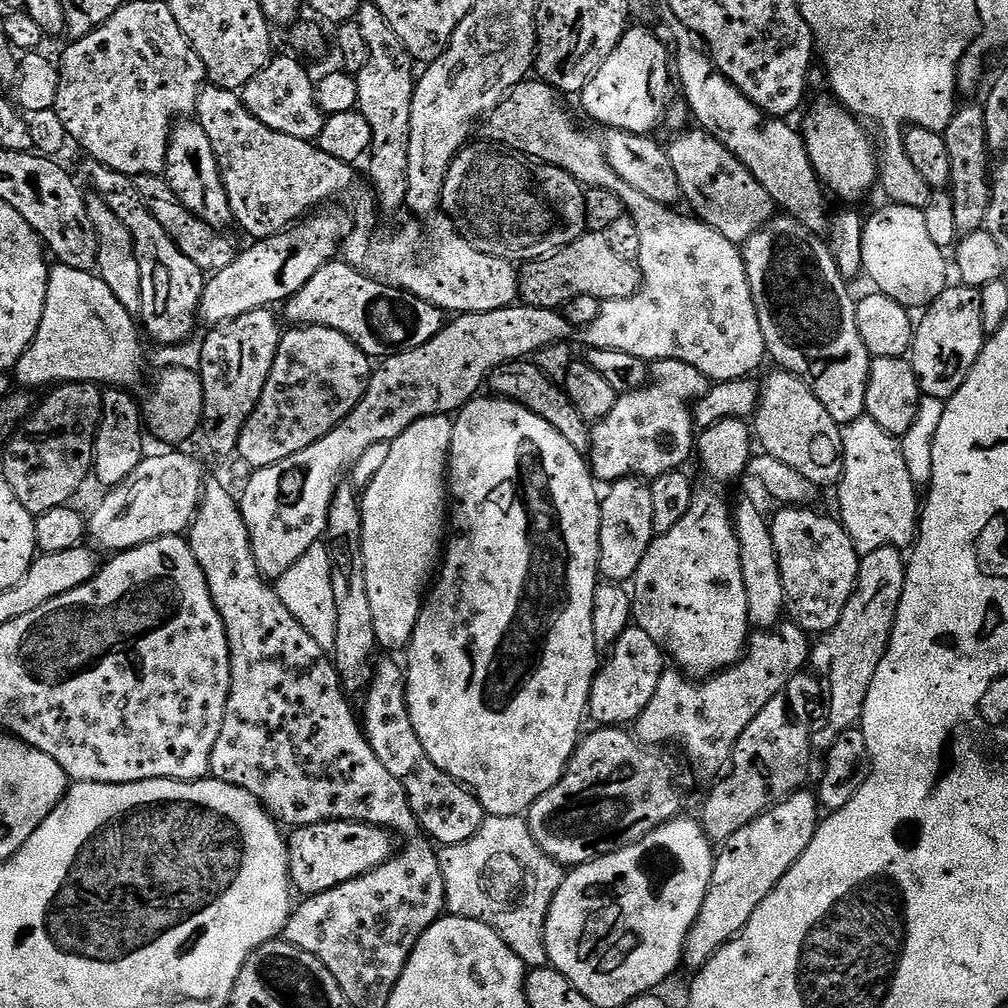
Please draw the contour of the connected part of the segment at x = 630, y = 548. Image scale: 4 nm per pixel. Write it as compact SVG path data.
M637 477L613 481L604 500L598 504L599 566L597 573L607 581L622 582L633 579L646 550L656 537L651 489Z

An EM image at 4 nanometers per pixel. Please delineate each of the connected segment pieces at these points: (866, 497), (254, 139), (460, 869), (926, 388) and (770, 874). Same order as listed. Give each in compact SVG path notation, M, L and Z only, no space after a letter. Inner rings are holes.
M867 414L843 425L840 447L844 449L844 472L840 476L838 519L852 540L857 553L879 548L907 549L918 531L916 484L908 460L900 449L901 441L891 436Z
M212 90L207 95L197 97L196 115L206 137L212 138L216 149L220 150L227 170L222 174L228 206L233 216L242 223L243 230L253 239L264 239L287 231L293 224L302 220L308 213L315 211L330 198L346 191L352 184L353 170L347 163L320 151L311 141L271 132L268 127L258 122L256 116L249 114L243 103L223 93ZM235 167L246 167L250 172L236 172Z
M488 816L481 822L480 829L477 832L475 829L462 843L441 847L438 857L447 911L493 928L529 969L545 967L548 955L544 945L544 919L566 872L534 842L527 823L520 816Z
M954 284L944 289L935 302L923 311L922 320L917 321L913 331L912 346L909 349L910 363L920 383L921 393L939 402L947 402L962 386L969 376L970 369L980 356L986 334L983 311L986 307L982 302L983 293L968 285Z
M801 790L785 796L778 804L772 805L767 812L763 812L758 818L754 818L742 830L738 830L729 840L723 841L724 848L715 853L712 866L712 877L708 883L706 896L698 910L698 916L688 931L688 940L682 957L683 967L691 970L703 968L704 963L718 949L723 948L730 940L736 939L740 932L748 924L748 919L758 910L761 902L776 888L776 883L798 862L798 858L810 846L818 827L818 800L808 790Z

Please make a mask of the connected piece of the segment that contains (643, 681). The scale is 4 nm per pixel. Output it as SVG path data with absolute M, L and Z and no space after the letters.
M635 626L627 627L615 640L608 657L608 665L605 668L603 665L592 681L592 692L588 695L586 708L591 719L593 716L597 720L597 725L628 726L637 720L642 710L646 710L660 681L660 673L665 667L665 657L654 642L654 638L650 638L646 630Z

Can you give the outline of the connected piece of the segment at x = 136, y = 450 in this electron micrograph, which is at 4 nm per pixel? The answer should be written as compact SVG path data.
M110 390L103 395L101 416L92 446L92 476L106 490L119 487L131 479L142 466L140 464L144 456L144 422L141 407L139 410L133 398L122 393L126 392Z

